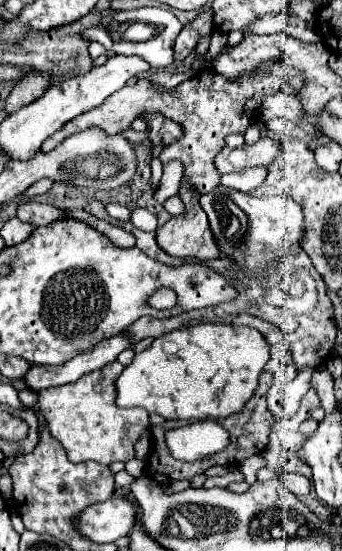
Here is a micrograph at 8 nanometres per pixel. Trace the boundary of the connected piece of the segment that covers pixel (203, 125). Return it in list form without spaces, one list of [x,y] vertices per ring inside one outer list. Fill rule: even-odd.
[[[269,60],[261,62],[251,72],[241,74],[239,78],[227,80],[223,74],[217,74],[215,70],[203,70],[197,76],[181,82],[177,88],[169,92],[157,92],[149,80],[141,78],[133,86],[123,86],[123,90],[117,90],[103,106],[89,110],[87,114],[81,114],[67,122],[61,130],[57,130],[53,136],[49,136],[43,142],[43,150],[55,148],[67,134],[85,130],[87,126],[99,126],[101,130],[107,130],[107,134],[115,134],[127,128],[135,118],[149,116],[149,114],[163,114],[165,118],[171,118],[183,126],[183,138],[181,146],[171,146],[161,150],[159,160],[163,164],[171,160],[179,160],[183,164],[183,180],[189,182],[189,186],[197,194],[207,194],[219,184],[219,174],[213,166],[213,158],[223,150],[223,142],[227,134],[245,134],[247,128],[253,124],[255,112],[261,108],[263,100],[267,96],[273,96],[287,86],[293,90],[301,90],[305,86],[305,76],[299,68],[293,68],[281,60]]]

